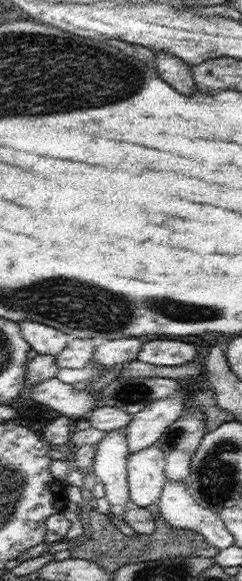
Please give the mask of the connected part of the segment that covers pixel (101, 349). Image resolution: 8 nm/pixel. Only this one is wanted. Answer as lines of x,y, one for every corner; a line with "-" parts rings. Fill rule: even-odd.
124,336
119,339
97,340
92,362
108,370
117,363
132,362
137,359
144,338

